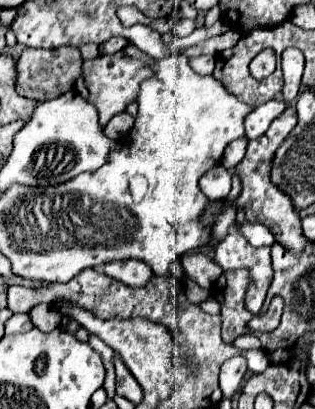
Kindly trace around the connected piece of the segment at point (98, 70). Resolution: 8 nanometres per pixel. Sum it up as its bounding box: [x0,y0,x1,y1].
[76,45,154,127]

